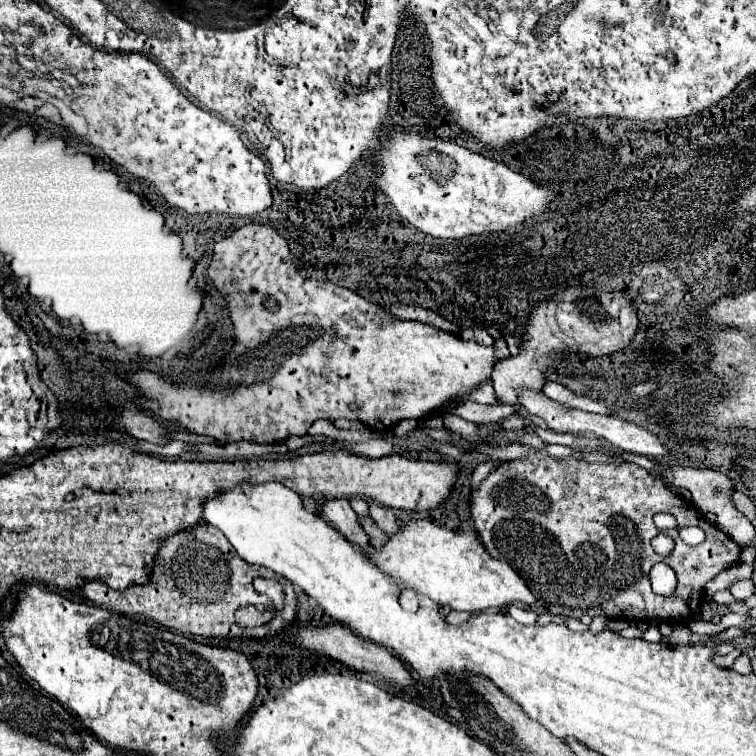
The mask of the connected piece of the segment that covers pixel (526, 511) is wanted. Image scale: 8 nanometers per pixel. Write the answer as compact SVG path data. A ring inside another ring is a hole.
M528 454L526 458L520 458L520 460L510 460L510 462L504 462L500 464L494 472L488 474L488 478L480 484L480 488L472 494L472 506L470 506L470 516L472 516L472 522L482 538L482 544L484 548L498 560L504 560L508 562L522 578L526 578L526 584L528 588L532 590L532 594L542 602L542 606L550 612L550 614L560 614L560 616L570 616L570 618L582 618L582 614L590 614L592 618L594 616L608 616L608 618L618 618L618 620L636 620L636 622L644 622L644 620L656 620L656 622L686 622L688 618L694 618L696 616L696 610L700 612L700 604L702 604L702 598L704 598L704 584L708 580L712 580L716 574L720 574L722 570L728 570L732 568L738 558L740 558L740 548L732 542L730 536L726 536L722 530L718 530L716 526L712 526L702 514L696 512L696 508L690 504L690 502L684 502L680 496L672 494L660 480L654 480L648 476L648 472L636 464L588 464L584 462L580 456L570 456L570 458L552 458L548 454ZM658 512L666 512L666 514L672 514L676 520L678 520L678 526L700 526L704 532L706 532L706 540L698 546L688 546L680 540L678 536L678 530L664 530L664 534L668 534L672 540L674 540L674 550L668 558L662 558L658 556L652 546L650 546L650 540L654 536L660 534L660 530L654 526L654 514ZM658 562L666 562L670 568L674 568L676 576L678 576L678 588L672 596L656 596L652 592L652 586L650 586L650 568Z

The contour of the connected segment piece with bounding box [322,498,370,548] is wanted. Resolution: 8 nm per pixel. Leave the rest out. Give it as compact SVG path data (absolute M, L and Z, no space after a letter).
M340 498L340 500L328 500L324 506L322 506L322 514L328 518L328 522L340 530L354 546L360 546L360 548L366 548L370 546L370 538L368 534L364 532L364 528L360 526L358 522L358 516L356 512L352 510L350 502L346 498Z

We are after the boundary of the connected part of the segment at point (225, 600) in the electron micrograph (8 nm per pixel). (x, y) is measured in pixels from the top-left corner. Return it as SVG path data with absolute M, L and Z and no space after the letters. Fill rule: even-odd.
M200 524L188 528L176 536L170 536L160 552L156 554L154 572L150 576L150 584L146 586L130 586L124 592L110 590L106 584L90 584L82 586L82 594L100 608L110 612L118 612L124 616L146 616L154 622L174 628L188 636L204 636L204 638L266 638L280 634L288 624L292 624L298 616L298 598L292 590L292 584L286 578L266 570L264 566L254 566L244 562L228 538L210 524ZM256 576L274 578L282 582L286 602L284 610L276 614L276 618L266 624L266 628L254 628L254 632L246 632L234 622L234 612L242 604L248 606L254 594L252 580Z

